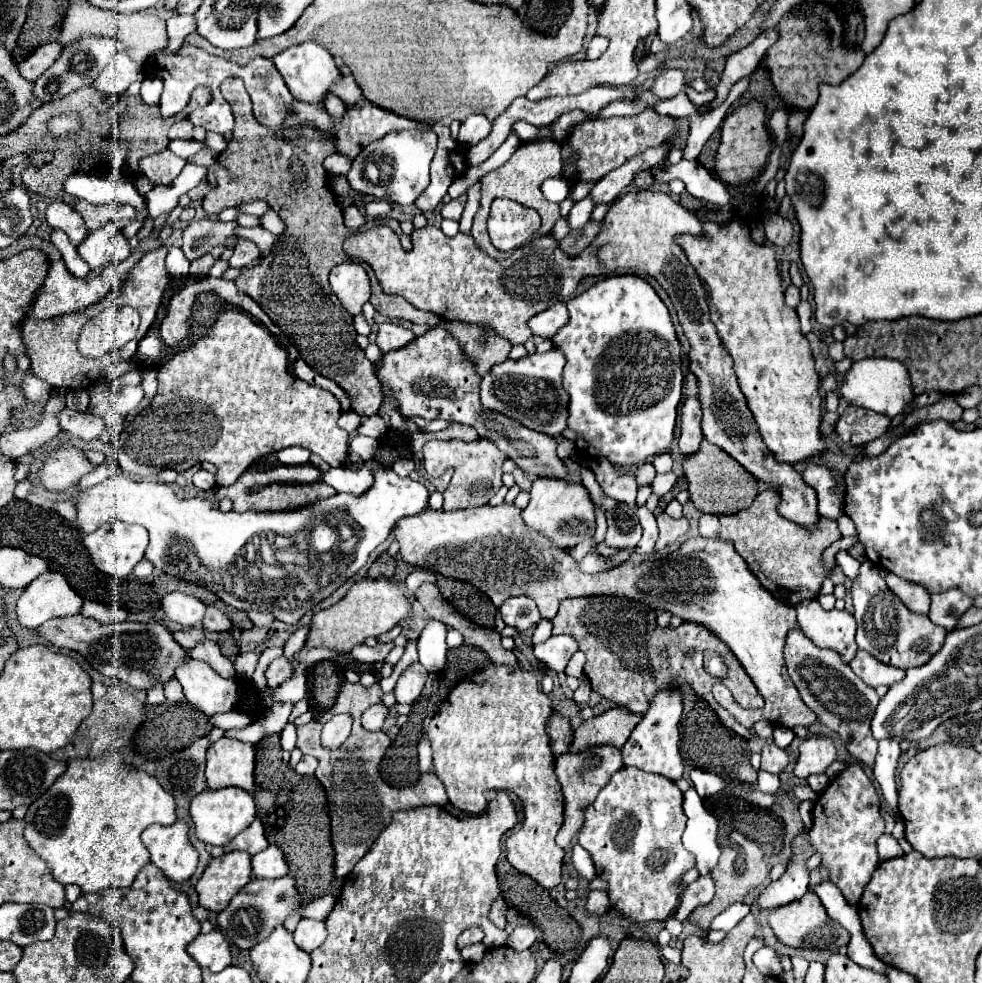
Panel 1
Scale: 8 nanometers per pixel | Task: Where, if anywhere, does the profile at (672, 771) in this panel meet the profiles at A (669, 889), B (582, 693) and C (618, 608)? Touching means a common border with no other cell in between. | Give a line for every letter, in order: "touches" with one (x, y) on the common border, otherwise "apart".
A: touches (651, 772)
B: apart
C: touches (658, 693)

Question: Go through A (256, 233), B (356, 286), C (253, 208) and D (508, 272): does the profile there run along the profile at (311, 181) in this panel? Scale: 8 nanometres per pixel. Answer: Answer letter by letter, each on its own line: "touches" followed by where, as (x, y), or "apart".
A: touches (271, 249)
B: touches (334, 293)
C: touches (257, 200)
D: touches (343, 248)

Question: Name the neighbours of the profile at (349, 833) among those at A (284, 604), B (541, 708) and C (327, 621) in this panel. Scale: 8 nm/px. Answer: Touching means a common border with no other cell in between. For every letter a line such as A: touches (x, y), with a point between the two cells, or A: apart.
A: apart
B: touches (442, 784)
C: apart

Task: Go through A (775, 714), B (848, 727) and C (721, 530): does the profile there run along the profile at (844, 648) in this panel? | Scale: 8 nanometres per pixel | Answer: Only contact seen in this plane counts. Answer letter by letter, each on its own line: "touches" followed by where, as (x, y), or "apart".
A: touches (796, 615)
B: touches (821, 647)
C: touches (805, 599)

